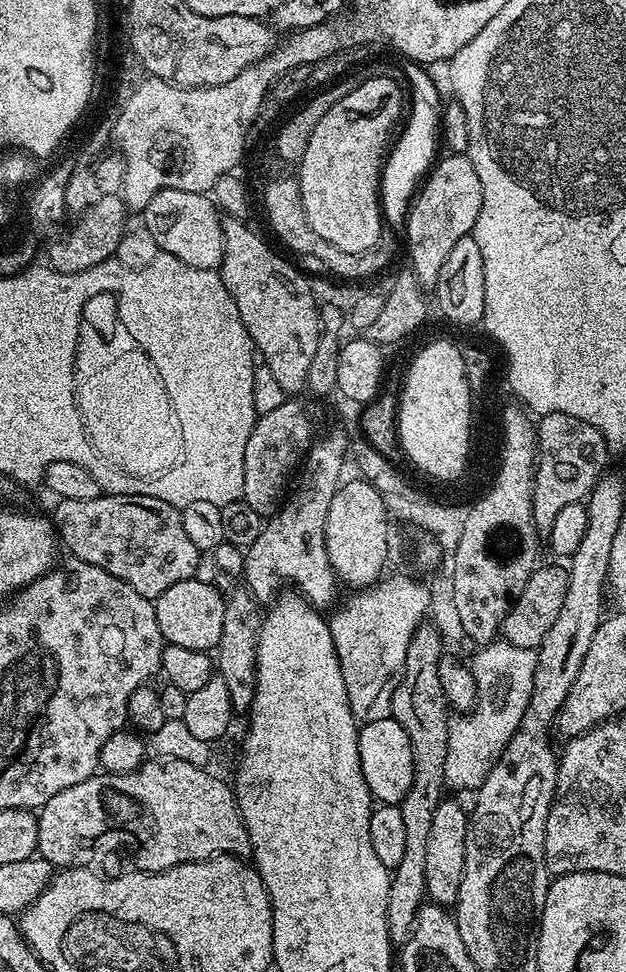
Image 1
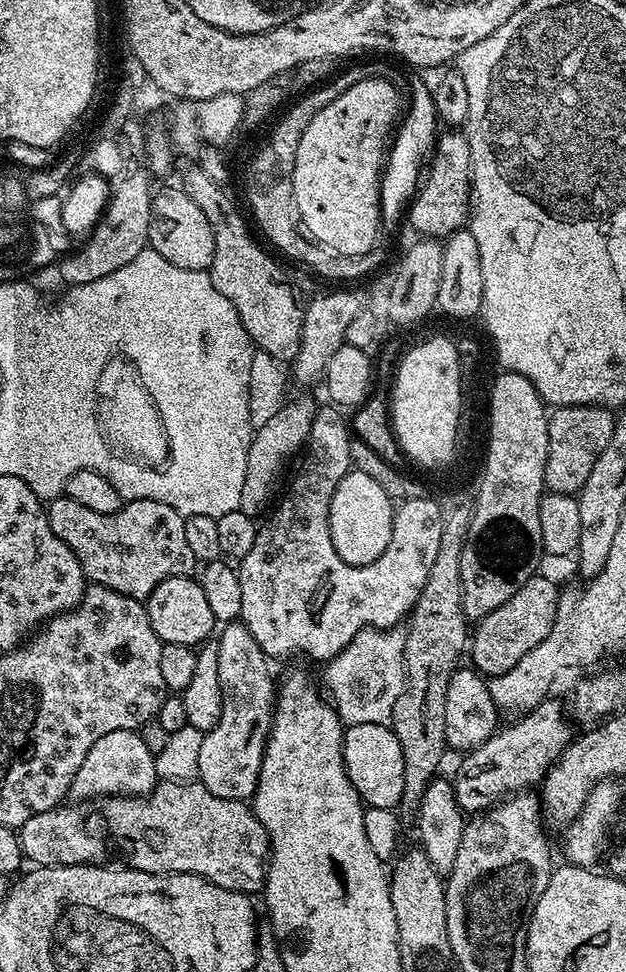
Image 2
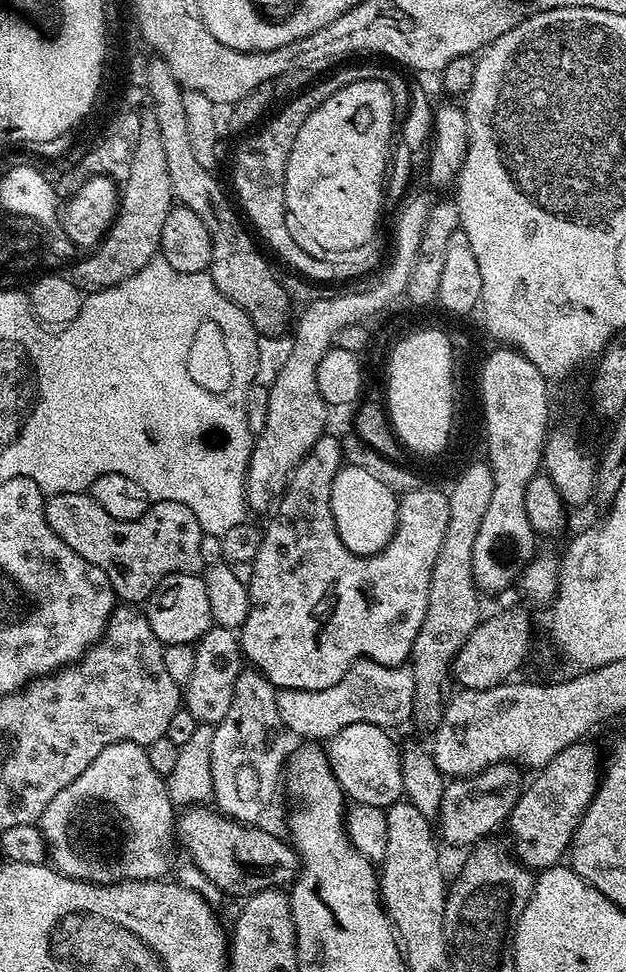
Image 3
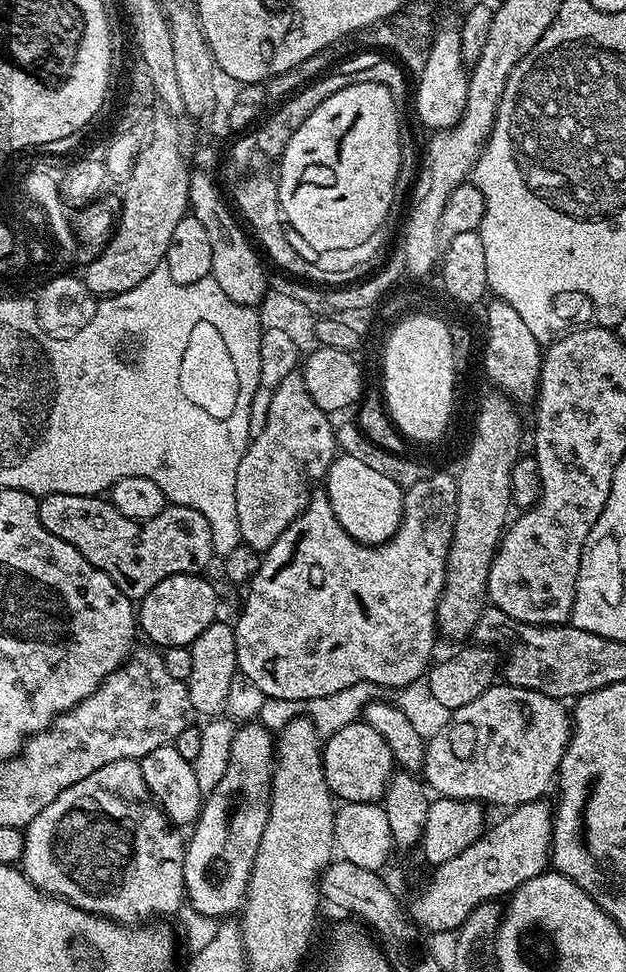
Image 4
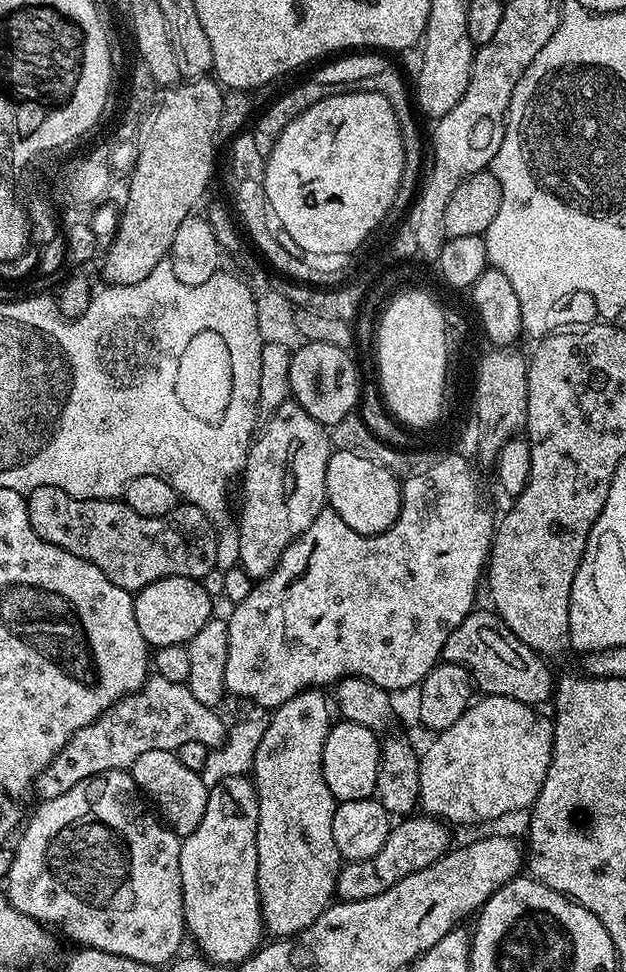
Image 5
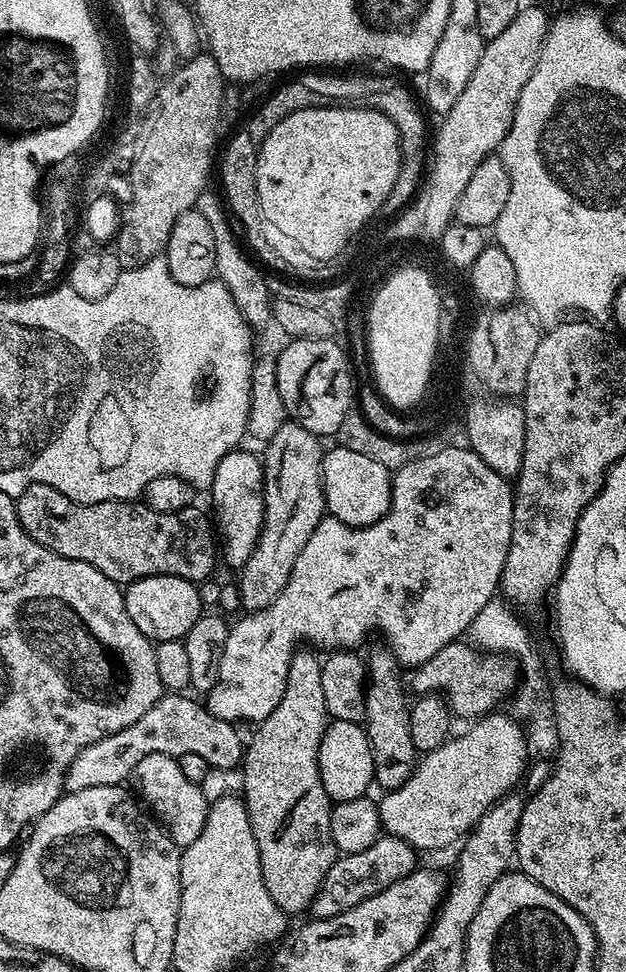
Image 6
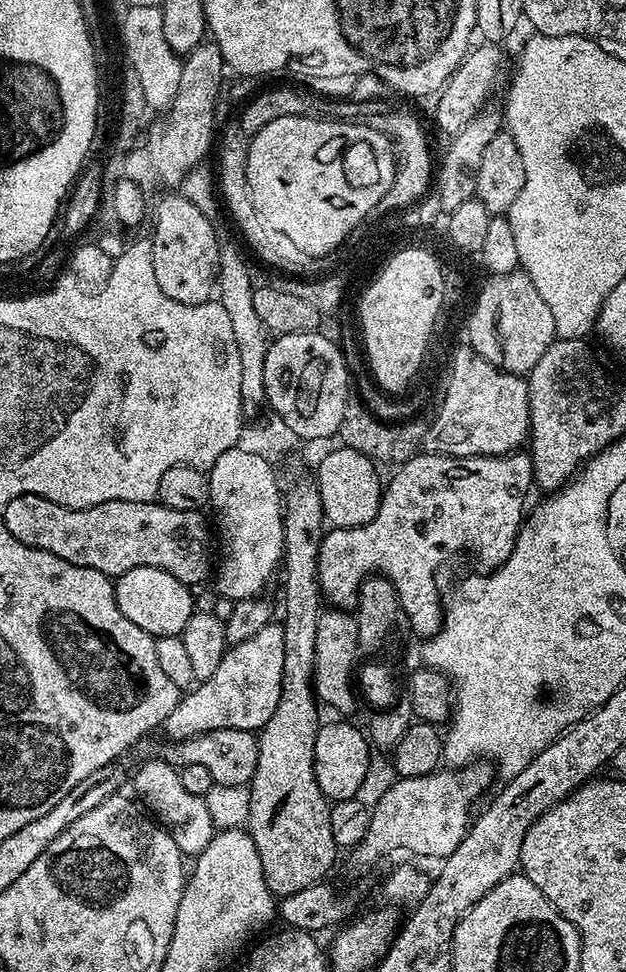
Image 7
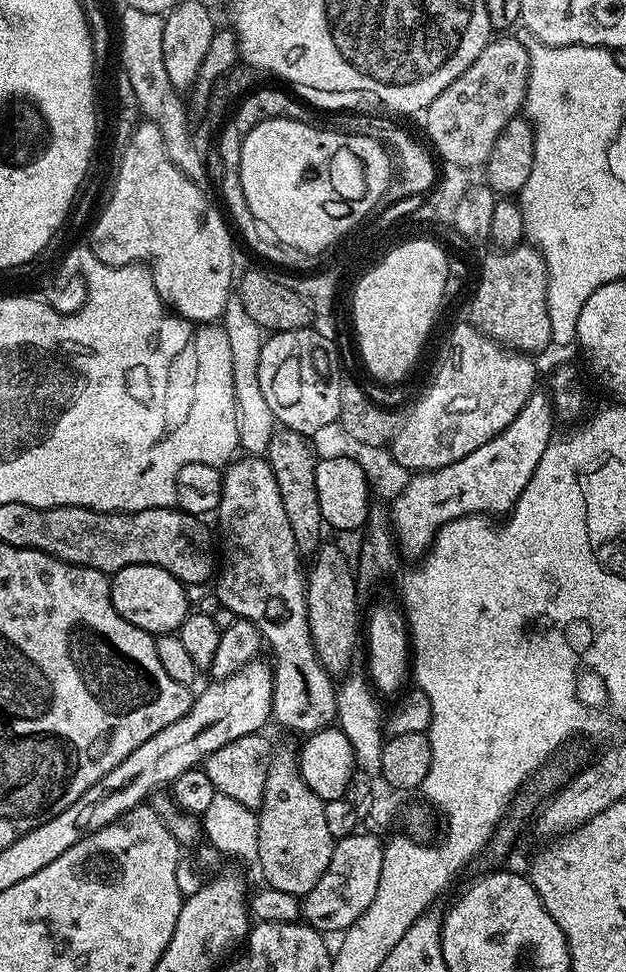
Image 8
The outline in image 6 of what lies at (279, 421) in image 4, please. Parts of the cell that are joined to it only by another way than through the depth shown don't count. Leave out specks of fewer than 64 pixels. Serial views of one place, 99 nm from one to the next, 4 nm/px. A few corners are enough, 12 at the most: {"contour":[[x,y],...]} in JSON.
{"contour":[[269,437],[264,521],[239,569],[245,613],[290,582],[326,515],[321,437]]}

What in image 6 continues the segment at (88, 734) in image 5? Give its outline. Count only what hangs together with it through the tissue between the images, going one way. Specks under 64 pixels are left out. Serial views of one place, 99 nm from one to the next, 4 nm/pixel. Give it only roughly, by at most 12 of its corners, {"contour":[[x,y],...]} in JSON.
{"contour":[[188,694],[86,746],[64,792],[123,785],[148,754],[235,769],[245,737]]}

